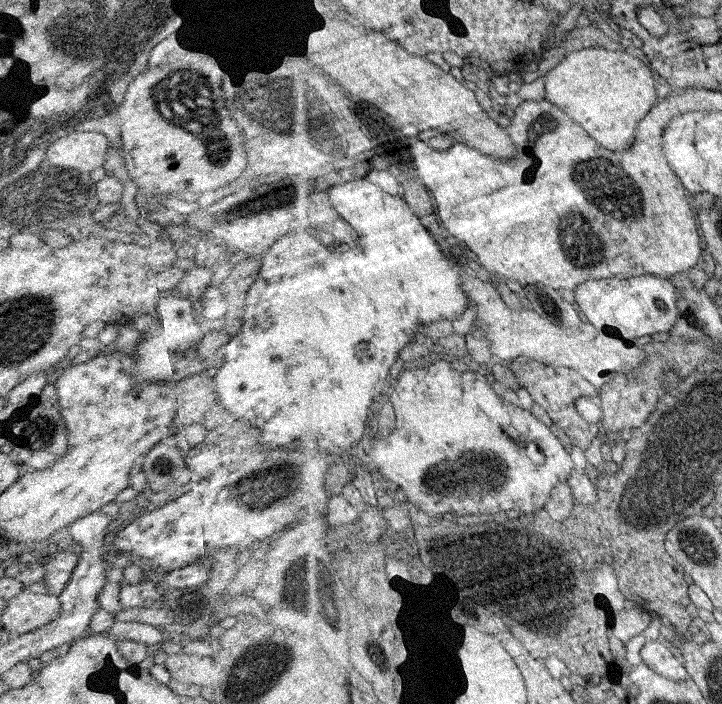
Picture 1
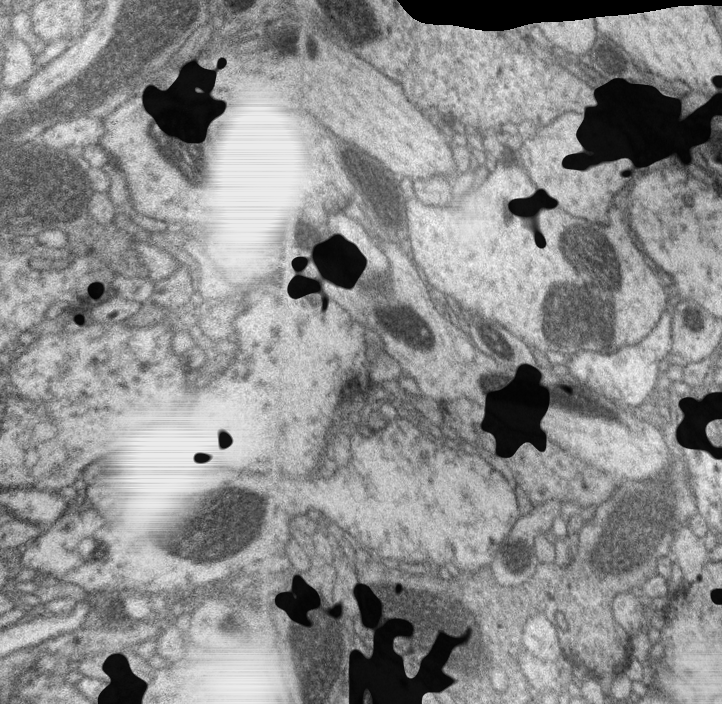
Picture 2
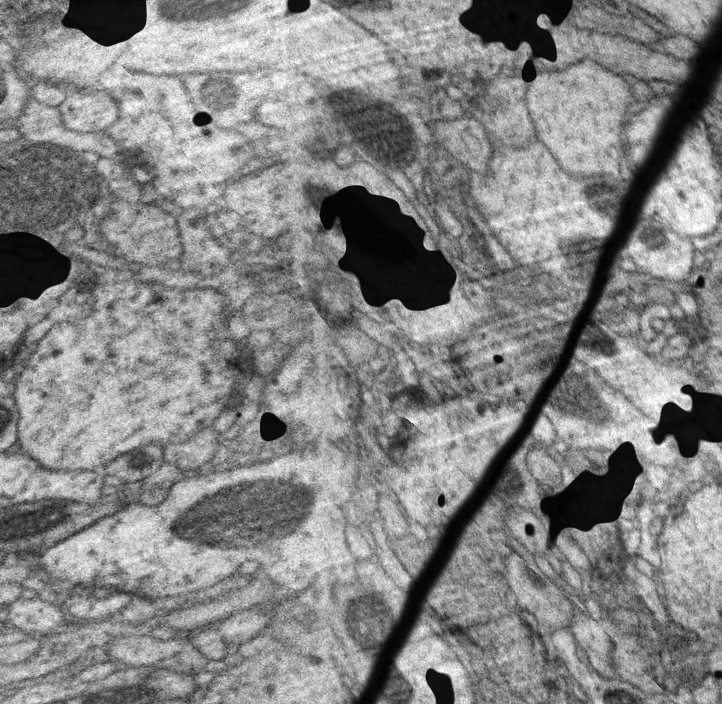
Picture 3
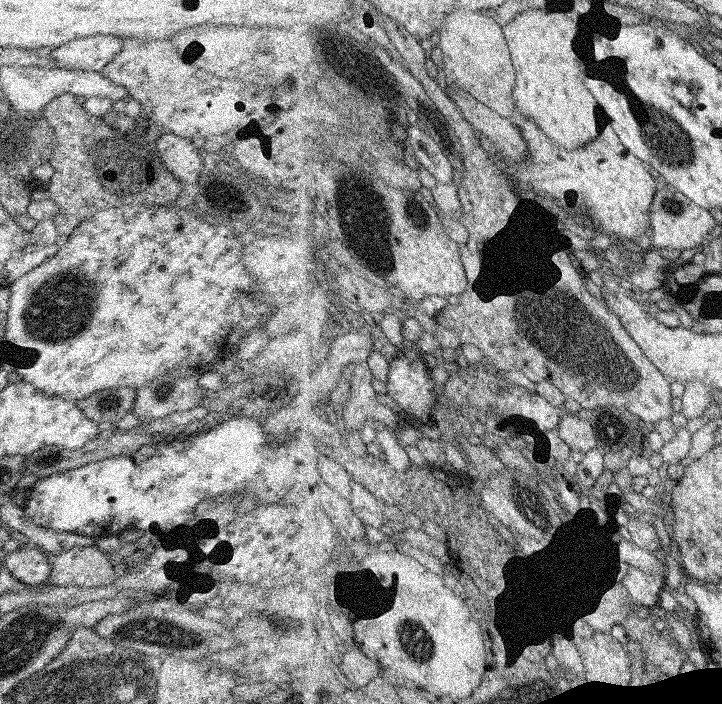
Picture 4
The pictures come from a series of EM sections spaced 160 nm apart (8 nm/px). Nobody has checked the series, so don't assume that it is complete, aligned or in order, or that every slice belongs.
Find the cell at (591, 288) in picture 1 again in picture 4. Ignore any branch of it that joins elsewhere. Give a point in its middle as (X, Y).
(718, 152)

